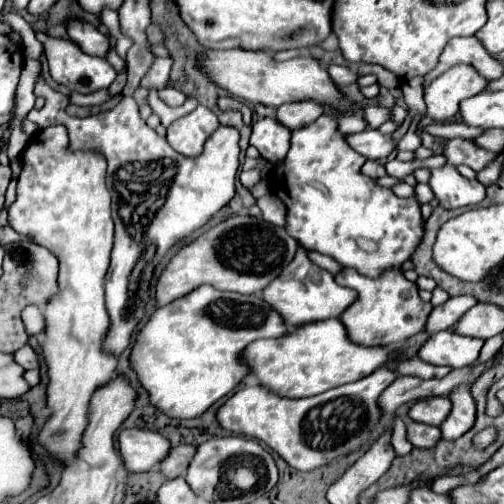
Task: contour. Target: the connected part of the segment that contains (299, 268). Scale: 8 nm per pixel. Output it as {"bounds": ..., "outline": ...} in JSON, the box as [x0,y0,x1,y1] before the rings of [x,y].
{"bounds":[261,246,357,328],"outline":[[[299,246],[295,260],[285,268],[285,272],[281,276],[277,276],[261,292],[261,296],[265,302],[269,302],[273,308],[277,308],[281,312],[281,316],[289,328],[299,328],[303,324],[311,324],[311,322],[319,322],[319,320],[327,320],[327,318],[339,318],[343,314],[343,310],[347,310],[355,302],[357,292],[351,288],[339,286],[335,282],[333,274],[315,266],[307,258],[307,250]]]}

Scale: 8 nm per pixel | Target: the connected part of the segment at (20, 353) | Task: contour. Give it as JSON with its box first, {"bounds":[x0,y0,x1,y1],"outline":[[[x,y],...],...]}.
{"bounds":[15,344,39,370],"outline":[[[25,344],[21,350],[17,350],[15,354],[15,362],[19,362],[25,370],[31,370],[31,368],[39,368],[39,356],[35,354],[35,350],[29,346],[29,344]]]}

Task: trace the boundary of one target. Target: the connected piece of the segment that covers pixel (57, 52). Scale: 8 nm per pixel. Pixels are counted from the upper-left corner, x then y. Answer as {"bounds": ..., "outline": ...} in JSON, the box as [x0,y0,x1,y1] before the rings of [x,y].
{"bounds":[37,32,117,92],"outline":[[[39,32],[37,34],[37,40],[43,44],[43,52],[45,52],[45,58],[49,62],[49,70],[51,70],[51,76],[55,82],[61,82],[65,84],[67,88],[75,90],[75,92],[93,92],[97,88],[107,88],[117,72],[113,74],[113,66],[105,60],[105,58],[97,58],[97,56],[87,56],[85,52],[81,52],[81,48],[71,42],[71,40],[65,40],[65,38],[53,38],[45,32]]]}

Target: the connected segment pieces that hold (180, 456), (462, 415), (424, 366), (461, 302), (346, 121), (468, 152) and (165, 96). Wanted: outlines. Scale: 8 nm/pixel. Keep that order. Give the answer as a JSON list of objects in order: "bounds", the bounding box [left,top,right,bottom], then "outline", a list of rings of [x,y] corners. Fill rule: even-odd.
[{"bounds":[159,444,195,478],"outline":[[[191,444],[185,446],[175,446],[169,456],[159,464],[159,470],[167,476],[167,478],[177,478],[177,476],[185,476],[187,472],[187,464],[191,462],[191,456],[195,456],[195,448]]]},{"bounds":[441,386,475,440],"outline":[[[465,386],[455,388],[449,394],[449,398],[453,402],[453,410],[447,416],[447,420],[441,424],[441,432],[443,432],[445,440],[457,440],[465,432],[469,432],[475,424],[475,400],[473,400],[469,388],[465,388]]]},{"bounds":[399,358,451,378],"outline":[[[419,358],[399,362],[399,374],[419,376],[419,378],[443,378],[449,372],[451,372],[451,368],[447,368],[447,366],[431,366]]]},{"bounds":[425,296,477,334],"outline":[[[455,296],[455,298],[449,298],[445,304],[433,308],[433,312],[427,318],[425,330],[429,334],[435,334],[435,332],[441,332],[441,330],[453,328],[459,322],[459,318],[471,306],[475,306],[475,304],[477,304],[477,300],[473,296]]]},{"bounds":[339,114,368,134],"outline":[[[345,114],[339,118],[339,130],[345,134],[355,134],[362,132],[368,127],[367,122],[357,114]]]},{"bounds":[443,138,495,172],"outline":[[[451,138],[451,140],[445,140],[443,154],[445,154],[445,158],[447,158],[447,162],[451,166],[467,164],[475,172],[483,170],[491,160],[495,160],[495,154],[493,152],[479,148],[473,140],[467,140],[467,138]]]},{"bounds":[159,88,187,106],"outline":[[[165,88],[165,90],[159,92],[159,98],[161,98],[167,106],[181,106],[187,96],[185,96],[183,92],[175,90],[175,88]]]}]

